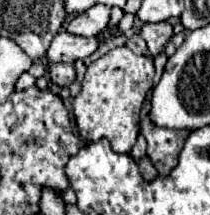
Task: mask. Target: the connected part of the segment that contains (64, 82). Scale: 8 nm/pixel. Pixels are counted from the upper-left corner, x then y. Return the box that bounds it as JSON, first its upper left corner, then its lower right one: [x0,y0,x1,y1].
[49,63,75,87]

